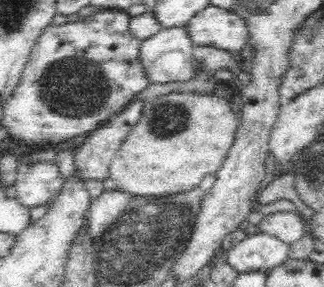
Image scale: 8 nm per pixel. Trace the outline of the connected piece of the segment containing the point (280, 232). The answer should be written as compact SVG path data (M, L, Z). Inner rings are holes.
M273 211L267 213L260 223L260 229L281 239L287 244L293 244L301 239L305 222L300 217L300 213L295 211Z

